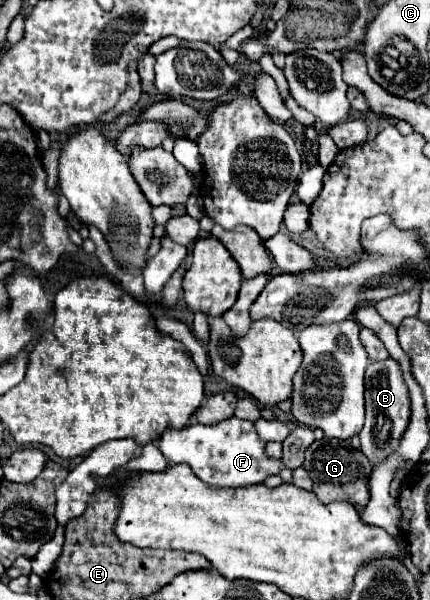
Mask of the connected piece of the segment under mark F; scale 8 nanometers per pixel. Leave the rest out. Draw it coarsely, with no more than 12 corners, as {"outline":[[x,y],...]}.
{"outline":[[253,421],[167,429],[159,449],[207,485],[279,475]]}

